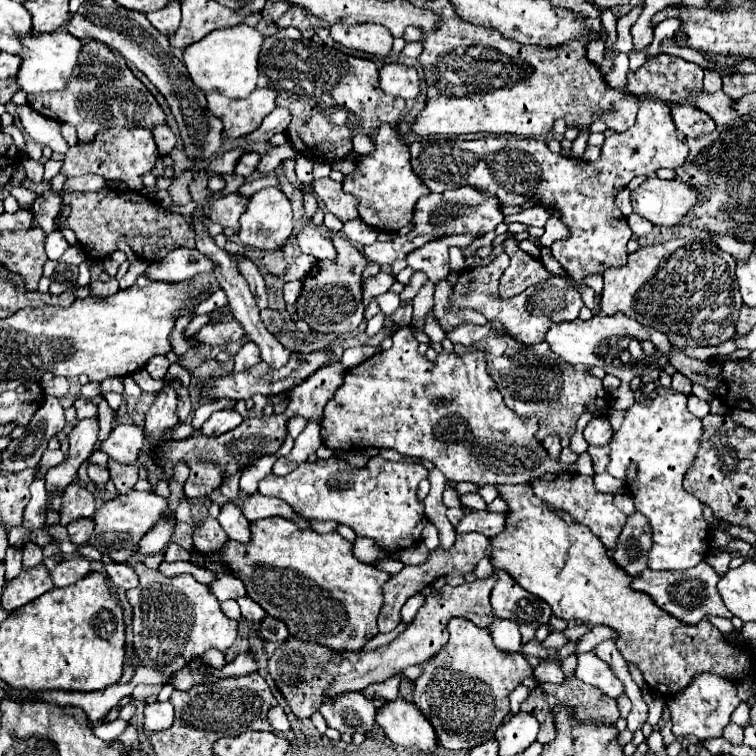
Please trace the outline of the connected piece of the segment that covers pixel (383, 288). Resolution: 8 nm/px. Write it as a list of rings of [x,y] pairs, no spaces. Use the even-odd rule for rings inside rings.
[[[378,272],[376,276],[372,276],[372,278],[368,278],[366,280],[366,284],[364,284],[364,298],[366,300],[370,300],[370,298],[374,298],[374,296],[378,296],[378,294],[384,294],[384,292],[388,292],[390,290],[390,286],[396,282],[396,276],[394,274],[390,274],[390,272]]]

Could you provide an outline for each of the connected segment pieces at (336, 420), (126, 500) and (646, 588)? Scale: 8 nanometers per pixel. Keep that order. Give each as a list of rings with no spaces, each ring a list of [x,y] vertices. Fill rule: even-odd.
[[[402,326],[392,340],[394,346],[390,350],[378,352],[362,364],[346,370],[344,382],[326,404],[324,420],[320,424],[320,436],[328,448],[344,452],[392,448],[406,456],[430,460],[450,482],[474,482],[480,486],[526,484],[548,472],[574,472],[574,466],[564,466],[558,460],[552,460],[542,444],[536,442],[536,416],[520,418],[504,404],[502,394],[486,370],[486,356],[482,350],[464,356],[442,352],[432,364],[426,356],[418,354],[418,340],[410,326]]]
[[[130,492],[116,496],[114,500],[106,502],[100,510],[94,512],[94,534],[90,538],[90,544],[100,550],[100,554],[110,554],[114,562],[126,562],[128,556],[132,556],[138,548],[138,542],[142,536],[148,534],[160,520],[170,520],[166,516],[168,510],[168,500],[154,494],[154,492]]]
[[[700,562],[694,568],[688,568],[684,572],[668,572],[668,570],[648,570],[642,572],[638,578],[634,578],[632,588],[646,592],[652,596],[652,600],[666,610],[668,614],[672,614],[674,618],[686,622],[686,624],[698,624],[700,620],[704,620],[706,616],[724,616],[724,618],[732,618],[732,612],[724,606],[722,596],[716,588],[720,576],[716,574],[716,570],[708,564],[708,562]]]

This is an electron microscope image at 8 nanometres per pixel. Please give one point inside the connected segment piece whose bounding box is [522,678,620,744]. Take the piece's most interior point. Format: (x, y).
(589, 704)

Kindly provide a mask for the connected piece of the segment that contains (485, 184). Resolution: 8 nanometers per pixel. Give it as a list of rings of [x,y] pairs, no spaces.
[[[642,98],[636,124],[620,134],[610,134],[602,146],[602,154],[596,162],[586,162],[580,158],[566,158],[562,154],[552,154],[548,144],[536,138],[478,138],[478,140],[420,140],[410,144],[410,164],[414,174],[430,188],[430,192],[446,192],[460,186],[474,186],[484,192],[484,196],[496,196],[502,206],[524,206],[534,202],[536,206],[544,206],[546,210],[558,210],[560,220],[568,228],[570,236],[566,240],[556,240],[552,244],[552,254],[564,268],[564,272],[572,278],[576,286],[586,288],[584,278],[590,274],[602,274],[610,266],[626,264],[626,244],[632,238],[632,230],[626,222],[626,216],[616,206],[616,196],[626,184],[648,172],[656,172],[658,168],[676,170],[684,164],[688,156],[688,146],[678,140],[676,124],[672,124],[672,116],[668,116],[668,108],[664,102]]]

